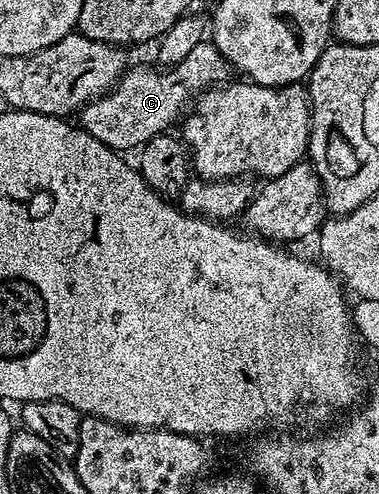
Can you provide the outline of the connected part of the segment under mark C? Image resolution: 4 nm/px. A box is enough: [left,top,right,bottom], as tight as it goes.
[79,42,233,154]

